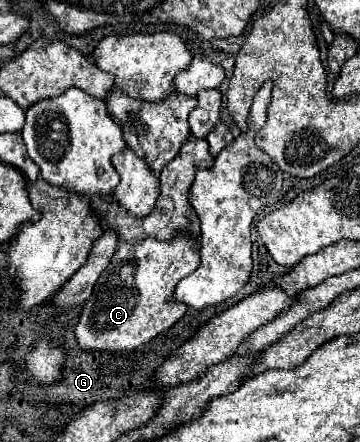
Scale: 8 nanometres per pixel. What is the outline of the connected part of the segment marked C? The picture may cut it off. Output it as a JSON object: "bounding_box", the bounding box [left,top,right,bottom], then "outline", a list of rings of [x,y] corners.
{"bounding_box":[75,240,199,352],"outline":[[[145,240],[143,244],[121,244],[113,254],[109,266],[95,282],[91,298],[75,326],[75,340],[81,350],[89,352],[125,352],[135,350],[155,336],[167,332],[177,320],[183,318],[187,306],[175,302],[173,290],[179,280],[189,276],[199,266],[199,244],[191,248],[187,240],[157,242]]]}

